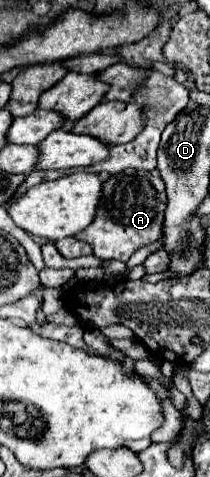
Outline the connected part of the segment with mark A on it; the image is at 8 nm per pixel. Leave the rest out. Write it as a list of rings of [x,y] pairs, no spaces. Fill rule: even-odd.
[[[125,169],[105,181],[97,217],[77,235],[77,239],[91,243],[93,255],[99,259],[127,261],[137,249],[151,245],[161,237],[165,205],[165,185],[157,173]]]

